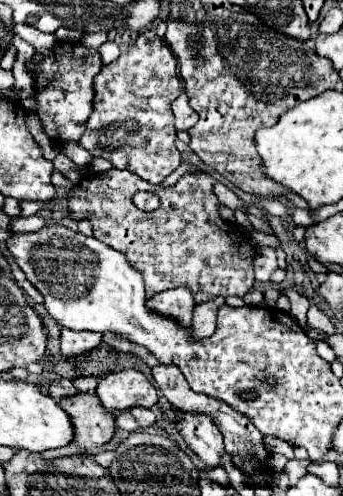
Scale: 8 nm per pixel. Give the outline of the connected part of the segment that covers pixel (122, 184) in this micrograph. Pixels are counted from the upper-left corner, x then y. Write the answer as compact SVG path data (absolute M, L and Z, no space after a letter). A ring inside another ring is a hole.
M111 169L107 173L85 173L81 181L67 193L67 205L69 205L69 213L73 221L89 219L93 225L95 239L99 239L101 243L109 245L115 251L125 253L129 265L143 275L147 299L167 289L187 287L193 293L195 303L199 305L219 295L221 297L229 297L229 295L243 297L253 285L255 247L249 243L249 237L243 233L241 227L227 225L221 219L219 201L213 193L213 183L215 179L207 173L199 173L199 175L187 173L173 187L163 189L163 187L155 187L155 185L149 185L137 179L137 175L129 171ZM137 191L155 193L161 199L159 209L155 209L153 213L139 211L131 201Z

